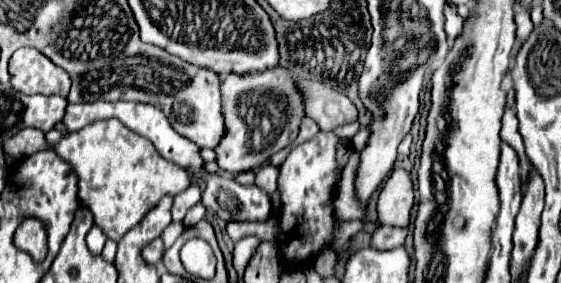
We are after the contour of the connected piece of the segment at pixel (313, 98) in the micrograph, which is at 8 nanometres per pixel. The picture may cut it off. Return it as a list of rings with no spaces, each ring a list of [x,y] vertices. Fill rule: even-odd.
[[[297,79],[297,87],[303,95],[303,107],[321,131],[333,131],[337,125],[358,119],[355,105],[339,91],[325,87],[319,81]]]

